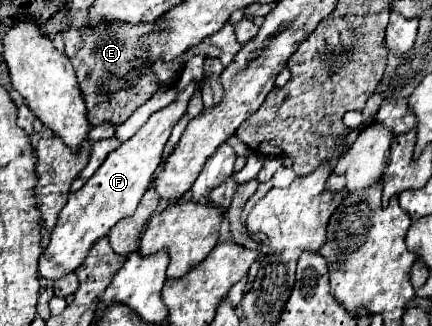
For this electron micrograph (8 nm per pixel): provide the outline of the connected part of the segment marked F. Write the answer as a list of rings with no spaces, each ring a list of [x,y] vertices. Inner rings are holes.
[[[204,79],[200,83],[192,81],[170,105],[150,115],[150,119],[116,151],[112,151],[96,175],[76,193],[70,193],[68,203],[58,215],[56,227],[50,231],[50,243],[40,257],[38,273],[44,279],[56,281],[68,273],[72,273],[88,255],[90,247],[94,245],[94,237],[106,237],[108,231],[124,217],[134,215],[142,195],[152,183],[152,177],[162,161],[164,147],[172,133],[172,127],[182,119],[190,99],[196,91],[202,91]]]

